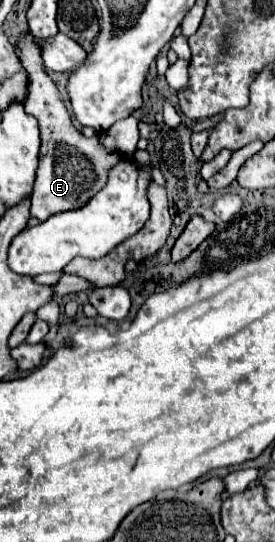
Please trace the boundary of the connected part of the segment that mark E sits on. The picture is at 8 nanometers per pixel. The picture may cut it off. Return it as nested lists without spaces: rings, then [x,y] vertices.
[[[23,31],[21,39],[17,43],[17,57],[27,71],[27,97],[23,101],[25,111],[35,115],[39,121],[39,131],[41,131],[41,149],[39,149],[39,169],[37,169],[37,179],[33,185],[33,197],[31,197],[31,215],[37,217],[39,221],[49,219],[55,213],[75,209],[83,205],[95,191],[103,187],[107,181],[107,167],[113,167],[123,155],[117,151],[107,151],[99,145],[97,137],[87,139],[77,131],[71,123],[69,111],[65,103],[61,101],[57,87],[53,79],[47,75],[43,61],[41,61],[41,51],[37,43],[33,41],[31,31]]]

